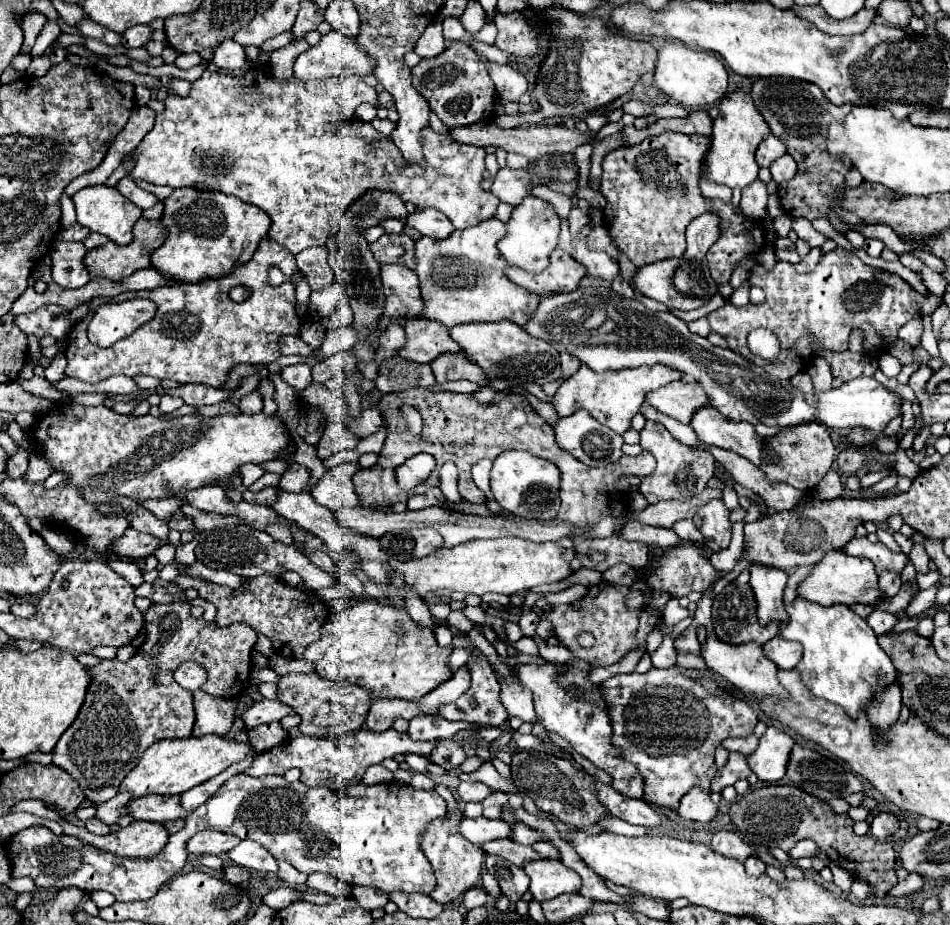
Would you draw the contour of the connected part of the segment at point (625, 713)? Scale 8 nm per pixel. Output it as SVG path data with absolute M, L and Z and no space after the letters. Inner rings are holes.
M675 665L669 669L651 667L647 673L629 673L615 675L601 685L605 693L605 701L611 713L613 723L613 745L621 749L623 757L631 761L645 779L645 795L643 801L655 807L677 809L681 797L699 787L701 791L709 791L711 779L717 773L715 767L715 749L727 737L749 737L757 725L757 713L745 701L735 701L729 695L711 695L699 683L687 677L685 669Z

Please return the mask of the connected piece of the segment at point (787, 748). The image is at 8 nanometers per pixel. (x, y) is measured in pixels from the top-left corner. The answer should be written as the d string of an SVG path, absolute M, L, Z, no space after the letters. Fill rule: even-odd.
M767 727L767 733L761 737L757 751L747 757L751 771L761 781L767 781L767 783L775 783L783 779L793 745L795 741L787 733L775 727Z

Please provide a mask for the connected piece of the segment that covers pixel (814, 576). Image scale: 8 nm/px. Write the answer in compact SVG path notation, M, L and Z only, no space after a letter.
M829 551L823 561L819 561L813 571L809 573L809 577L805 581L799 583L797 595L819 603L819 605L855 605L855 603L863 603L863 605L877 605L881 603L885 597L885 593L879 589L877 583L877 573L875 567L871 565L869 559L859 559L859 557L851 557L843 551Z

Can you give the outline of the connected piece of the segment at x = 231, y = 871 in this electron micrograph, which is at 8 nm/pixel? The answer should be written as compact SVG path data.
M231 865L231 867L225 867L225 869L223 869L223 879L229 881L229 883L241 883L241 881L249 879L249 871L243 869L243 867Z

